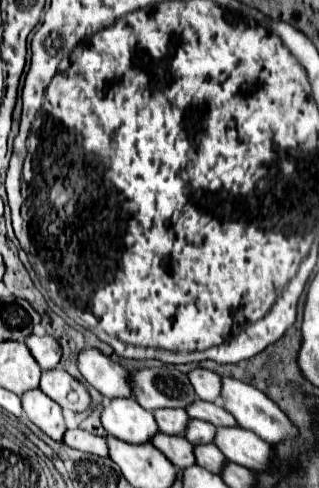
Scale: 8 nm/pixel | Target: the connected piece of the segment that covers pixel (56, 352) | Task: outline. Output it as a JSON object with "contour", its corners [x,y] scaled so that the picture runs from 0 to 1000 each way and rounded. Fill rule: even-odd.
{"contour":[[[88,686],[75,703],[94,715],[94,723],[113,736],[113,744],[132,752],[132,760],[169,756],[182,748],[194,719],[188,719],[182,699],[169,691],[157,691],[157,686],[138,686],[138,691]]]}

